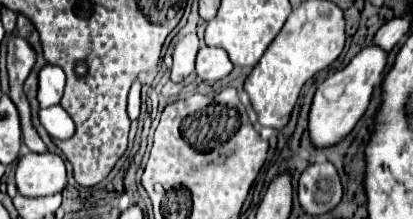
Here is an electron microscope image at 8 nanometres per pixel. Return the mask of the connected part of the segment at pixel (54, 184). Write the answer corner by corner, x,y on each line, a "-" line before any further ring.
28,153
18,161
16,187
24,197
62,193
66,187
66,163
56,153

